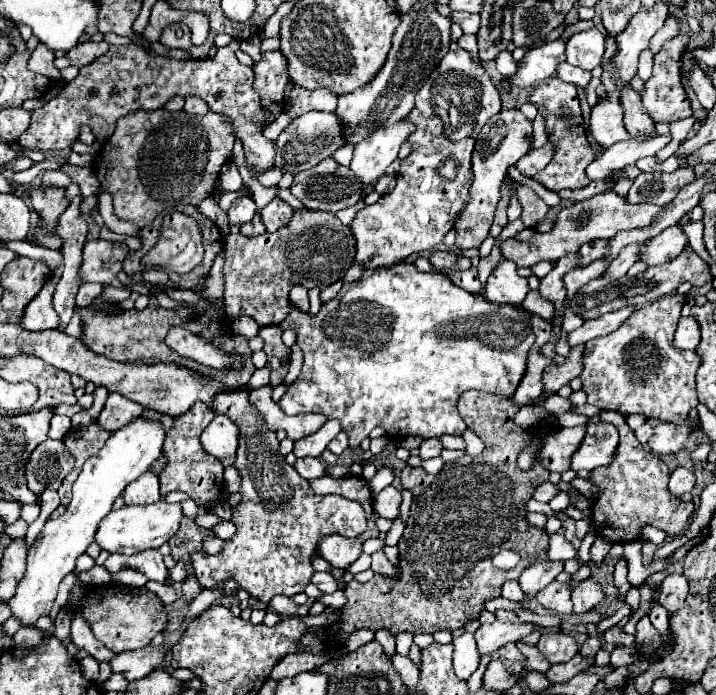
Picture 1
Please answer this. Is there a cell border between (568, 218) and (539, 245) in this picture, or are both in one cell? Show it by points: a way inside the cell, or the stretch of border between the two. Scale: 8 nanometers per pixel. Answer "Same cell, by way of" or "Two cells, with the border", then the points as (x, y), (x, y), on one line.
Same cell, by way of (557, 236)

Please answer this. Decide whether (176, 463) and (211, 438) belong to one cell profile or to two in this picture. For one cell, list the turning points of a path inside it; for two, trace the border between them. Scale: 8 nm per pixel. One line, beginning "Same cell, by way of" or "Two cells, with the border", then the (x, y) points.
Two cells, with the border (216, 414), (213, 421), (201, 433), (200, 440), (202, 448), (209, 455), (216, 457), (216, 460), (221, 461), (224, 468)

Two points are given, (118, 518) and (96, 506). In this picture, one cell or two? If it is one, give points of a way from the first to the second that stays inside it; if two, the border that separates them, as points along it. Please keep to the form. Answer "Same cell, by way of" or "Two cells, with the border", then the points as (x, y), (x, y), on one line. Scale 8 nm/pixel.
Two cells, with the border (94, 541), (95, 533), (97, 532), (97, 529), (99, 528), (99, 525), (101, 524), (103, 517), (105, 517), (105, 515), (108, 515), (113, 509)

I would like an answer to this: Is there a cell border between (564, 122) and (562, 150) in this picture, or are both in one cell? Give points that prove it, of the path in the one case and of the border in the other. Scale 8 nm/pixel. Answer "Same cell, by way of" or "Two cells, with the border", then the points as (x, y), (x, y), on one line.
Same cell, by way of (568, 136)

